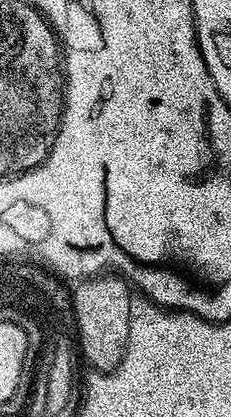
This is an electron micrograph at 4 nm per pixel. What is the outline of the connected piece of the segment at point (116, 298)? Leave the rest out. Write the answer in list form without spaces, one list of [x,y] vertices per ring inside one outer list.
[[[103,274],[75,283],[72,301],[77,324],[76,344],[86,355],[88,363],[99,373],[105,374],[115,368],[124,358],[128,342],[128,310],[132,288],[117,274]]]

